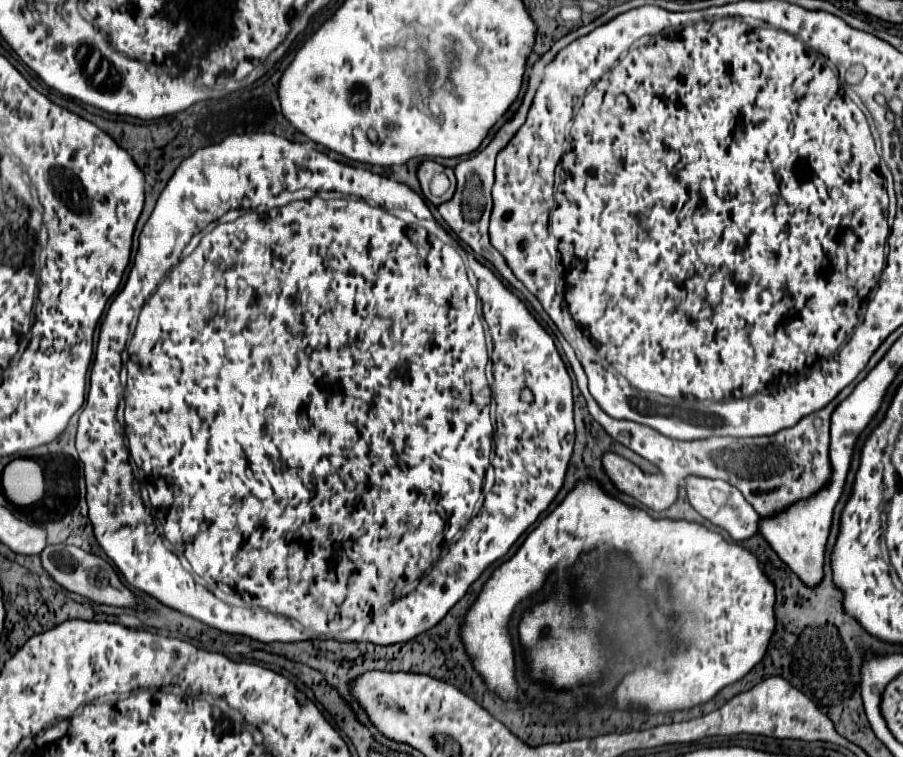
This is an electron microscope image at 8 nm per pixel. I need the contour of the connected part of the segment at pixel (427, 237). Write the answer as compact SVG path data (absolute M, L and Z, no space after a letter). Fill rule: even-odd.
M249 133L249 135L229 135L229 137L227 137L227 139L223 139L223 141L221 141L221 143L215 143L215 145L209 145L209 147L203 147L203 149L199 149L199 151L195 151L195 153L193 153L193 155L191 155L191 157L187 157L187 159L185 159L185 161L183 161L183 163L181 163L181 165L179 165L179 167L177 167L177 171L175 171L175 173L173 173L173 177L171 177L171 179L169 179L169 183L167 183L167 187L165 187L165 189L163 189L163 193L161 193L161 195L159 195L159 199L157 199L157 205L155 205L155 209L153 209L153 213L151 213L151 217L149 217L149 221L147 221L147 223L145 223L145 227L143 227L143 231L141 231L141 235L139 235L139 251L137 251L137 255L135 255L135 265L133 265L133 269L131 269L131 273L129 273L129 277L127 277L127 283L125 283L125 287L123 287L123 289L121 289L121 291L119 291L119 293L117 293L117 297L115 297L115 299L113 299L113 303L111 303L111 307L109 307L109 311L107 311L107 315L105 315L105 319L103 319L103 323L101 323L101 329L99 329L99 341L97 341L97 353L95 353L95 361L93 361L93 367L91 367L91 381L89 381L89 383L91 383L91 385L89 385L89 393L87 393L87 403L85 403L85 405L83 405L83 411L81 411L81 417L79 417L79 419L78 419L78 427L77 427L77 453L78 453L78 454L79 454L79 457L78 457L78 461L81 461L81 465L82 465L82 469L83 469L83 475L84 475L84 478L85 478L85 483L86 483L86 486L87 486L87 487L86 487L86 489L87 489L87 490L86 490L86 495L85 495L85 499L86 499L86 501L87 501L87 505L89 505L89 520L90 520L90 521L91 521L91 523L93 523L93 531L95 531L95 537L97 537L97 541L99 541L99 545L101 545L101 547L103 547L103 551L105 551L105 555L107 555L107 557L109 557L109 559L111 559L111 561L113 561L113 563L115 563L115 567L117 567L117 569L119 569L119 571L121 571L121 573L123 573L123 575L125 575L125 579L127 579L127 581L129 581L129 585L131 585L131 587L135 587L135 589L141 589L141 591L143 591L143 593L147 593L147 595L151 595L151 597L155 597L155 599L157 599L157 601L161 601L161 603L163 603L163 605L167 605L167 607L171 607L171 609L177 609L177 611L181 611L181 613L185 613L185 615L189 615L189 617L193 617L193 619L199 619L199 621L203 621L203 623L205 623L205 625L209 625L209 627L215 627L215 629L221 629L221 631L225 631L225 633L237 633L237 635L247 635L247 637L251 637L251 639L257 639L257 641L263 641L263 643L271 643L271 641L306 641L306 640L315 640L315 639L338 639L338 640L339 640L339 641L367 641L367 643L375 643L375 645L393 645L393 643L403 643L403 641L411 641L411 639L413 639L413 637L417 637L417 635L419 635L419 633L423 633L423 631L427 631L427 629L431 629L431 627L435 627L435 625L437 625L437 623L439 623L439 621L441 621L441 619L443 619L443 617L445 617L445 615L447 615L447 611L449 611L449 609L451 609L451 607L453 607L453 605L455 605L455 603L457 603L457 601L459 601L459 599L461 599L461 597L463 597L463 595L465 595L465 593L467 593L467 589L469 589L469 587L471 587L471 583L473 583L473 581L477 581L477 579L479 579L479 575L481 575L481 573L483 573L483 571L485 571L485 569L487 569L487 567L489 567L489 565L491 565L491 563L493 563L493 561L497 561L497 559L501 559L501 557L503 557L503 555L505 555L505 553L507 553L507 551L509 551L509 549L511 549L511 545L513 545L513 543L515 543L515 541L517 541L517 539L519 539L519 537L521 537L521 535L523 535L523 533L525 533L525 531L527 531L527 529L529 529L529 527L531 527L531 525L533 525L533 523L535 523L535 521L537 521L537 517L539 517L539 515L541 515L541 513L543 513L543 511L545 511L545 509L547 509L547 507L549 507L549 505L551 505L551 501L553 501L553 499L555 499L555 497L557 497L557 493L559 493L559 489L561 489L561 487L563 487L563 479L565 479L565 471L567 471L567 465L569 465L569 459L571 459L571 455L573 455L573 443L575 443L575 425L573 425L573 389L571 389L571 377L569 377L569 373L567 373L567 367L565 367L565 363L563 363L563 359L561 359L561 355L559 355L559 353L557 353L557 347L555 347L555 343L553 343L553 339L551 339L551 335L549 335L549 333L547 333L547 331L545 331L545 329L543 329L543 327L541 327L541 325L539 325L539 323L537 323L537 319L535 319L535 317L533 317L533 315L531 315L531 313L529 313L529 309L527 309L527 307L525 307L525 303L523 303L523 301L521 301L521 299L519 299L519 297L515 297L515 295L513 295L513 293L511 293L511 291L509 291L509 289L507 289L507 287L505 287L505 285L503 285L503 283L501 283L501 279L499 279L499 277L497 277L497 275L495 275L495 273L493 273L493 271L491 271L491 269L487 269L487 267L485 267L485 265L481 265L481 263L479 263L479 261L475 261L475 259L473 259L473 257L471 257L471 255L470 255L470 254L468 254L468 253L467 253L467 251L466 251L466 250L465 250L465 249L464 249L464 248L462 248L462 246L461 246L461 244L459 244L459 242L458 242L458 241L457 241L457 240L456 240L456 239L453 239L453 238L452 238L452 236L451 236L451 235L450 235L450 234L449 234L449 233L448 233L448 232L447 232L447 230L446 230L446 229L445 229L445 228L444 228L444 227L443 227L443 226L441 226L441 225L440 225L440 224L439 224L439 223L438 223L438 222L437 222L437 221L436 221L436 220L435 220L435 219L434 219L434 217L433 217L433 215L432 215L432 213L431 213L431 211L429 211L429 207L427 207L427 205L425 205L425 201L423 201L423 199L421 199L421 197L419 197L419 195L417 195L417 193L415 193L415 191L411 191L411 189L409 189L409 187L407 187L407 185L403 185L403 183L397 183L397 181L393 181L393 179L389 179L389 177L383 177L383 175L375 175L375 173L371 173L371 171L367 171L367 169L355 169L355 167L349 167L349 165L343 165L343 163L337 163L337 161L333 161L333 159L331 159L331 157L327 157L327 155L325 155L325 153L319 153L319 151L313 151L313 149L309 149L309 147L305 147L305 145L301 145L301 143L291 143L291 141L287 141L287 139L283 139L283 137L277 137L277 135L273 135L273 133ZM468 267L471 267L471 270L472 270L472 271L473 271L473 273L475 273L475 277L477 277L477 281L479 281L479 287L478 287L478 285L476 285L476 279L475 279L475 278L474 278L474 279L472 279L472 278L471 278L471 277L470 277L470 279L467 279L467 276L468 276L468 275L467 275L467 272L469 272L469 274L470 274L470 271L469 271L469 269L468 269ZM217 289L225 289L225 293L227 293L227 305L225 305L225 309L217 309L217 313L215 313L215 315L213 315L213 311L211 311L211 301L209 301L209 299L211 299L211 297L209 297L209 295L211 295L211 293L213 293L213 291L217 291ZM507 327L511 327L511 343L515 343L515 351L519 351L519 355L523 355L523 383L527 383L527 389L531 389L531 391L533 391L533 397L535 397L535 399L533 399L533 403L523 403L523 407L497 407L497 427L499 427L499 451L495 451L495 442L494 442L494 440L495 440L495 436L494 436L494 437L493 437L493 428L494 428L494 435L495 435L495 428L496 428L496 422L495 422L495 423L494 423L494 422L492 422L492 425L491 425L491 419L489 419L489 401L492 401L492 400L495 400L495 397L493 397L493 389L489 389L489 385L490 385L490 388L491 388L491 387L493 387L493 381L495 381L495 377L493 377L493 359L491 359L491 354L492 354L492 353L493 353L493 340L492 340L492 337L491 337L491 335L503 335L503 339L507 339ZM134 330L135 330L135 333L133 333L133 337L131 337L131 341L129 341L129 345L127 345L127 353L129 353L129 359L131 359L131 361L133 361L133 363L135 363L135 365L137 365L137 371L135 371L135 373L131 373L131 375L129 375L129 379L127 379L127 387L125 387L125 401L124 401L124 400L122 400L122 401L120 401L120 402L119 402L119 399L121 399L121 395L123 395L123 387L121 387L121 381L119 381L119 371L121 371L121 351L123 351L123 350L124 350L124 349L125 349L125 346L126 346L126 343L127 343L127 340L128 340L128 338L129 338L129 333L130 333L130 331L134 331ZM129 453L131 453L131 458L130 458L130 464L131 464L131 466L132 466L132 469L133 469L133 472L134 472L134 473L138 473L138 470L137 470L137 469L139 469L139 477L141 477L141 481L143 481L143 485L145 485L145 487L147 487L147 491L149 491L149 499L148 499L148 497L147 497L147 493L146 493L146 492L141 492L141 494L142 494L142 499L143 499L143 501L144 501L144 504L145 504L145 505L146 505L146 506L147 506L147 507L148 507L148 508L149 508L149 509L151 509L151 505L153 505L153 507L155 507L155 509L157 509L157 511L159 511L159 513L161 513L161 515L163 515L163 519L165 519L165 521L163 521L163 526L157 526L157 523L158 523L158 519L157 519L157 517L155 517L155 523L153 523L153 517L151 517L151 513L149 513L149 511L147 511L147 509L145 509L145 505L143 505L143 501L141 501L141 495L139 495L139 483L137 483L137 479L135 479L135 477L133 477L133 473L131 473L131 467L129 467ZM477 499L478 499L478 501L480 501L480 500L482 500L482 501L483 501L483 509L482 509L482 507L476 507L476 505L477 505L477 503L478 503L478 501L477 501ZM473 507L475 507L475 508L479 508L479 512L478 512L478 513L477 513L477 515L472 515L472 517L471 517L471 513L474 513L474 511L473 511Z

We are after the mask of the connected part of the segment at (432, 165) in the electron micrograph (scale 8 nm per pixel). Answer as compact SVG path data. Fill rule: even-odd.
M427 159L425 163L421 163L421 167L419 167L419 171L417 171L417 177L419 177L419 181L421 181L421 189L423 189L423 195L433 203L433 205L441 205L441 203L445 203L445 201L449 201L451 197L453 197L453 193L455 193L455 187L457 187L457 181L455 181L455 175L453 175L453 169L447 169L447 167L443 167L443 165L439 165L437 161L431 161L431 159ZM439 173L443 173L443 175L447 175L449 177L449 187L453 187L453 191L445 191L441 197L435 197L433 193L431 193L431 181L433 181L433 177L435 175L439 175Z

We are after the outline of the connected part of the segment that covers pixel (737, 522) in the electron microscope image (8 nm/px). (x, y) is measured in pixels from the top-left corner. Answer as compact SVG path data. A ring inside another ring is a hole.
M691 477L687 479L687 495L689 495L689 503L693 505L693 509L709 519L713 525L725 529L733 541L747 541L753 535L759 533L759 521L761 517L753 511L753 507L745 501L745 497L731 487L729 483L717 481L717 479L699 479L699 477Z

